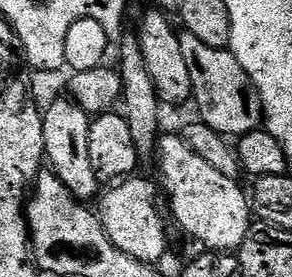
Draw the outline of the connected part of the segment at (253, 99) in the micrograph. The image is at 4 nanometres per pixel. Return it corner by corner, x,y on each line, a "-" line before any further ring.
185,29
179,33
178,39
180,49
184,51
184,61
188,64
188,72
192,75
192,102
198,105
197,117
206,122
208,128
223,136
241,136
259,129
264,122
262,101
248,72
240,68
240,60
236,60
234,53
229,48
211,48

